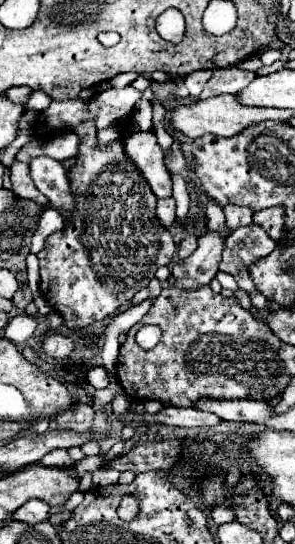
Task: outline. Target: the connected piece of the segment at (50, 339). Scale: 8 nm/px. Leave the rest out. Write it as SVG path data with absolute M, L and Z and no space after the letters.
M52 333L52 335L48 335L44 339L42 349L44 349L46 357L56 359L56 361L62 361L62 359L70 357L70 353L74 351L74 343L72 343L70 337L64 337L60 333Z

